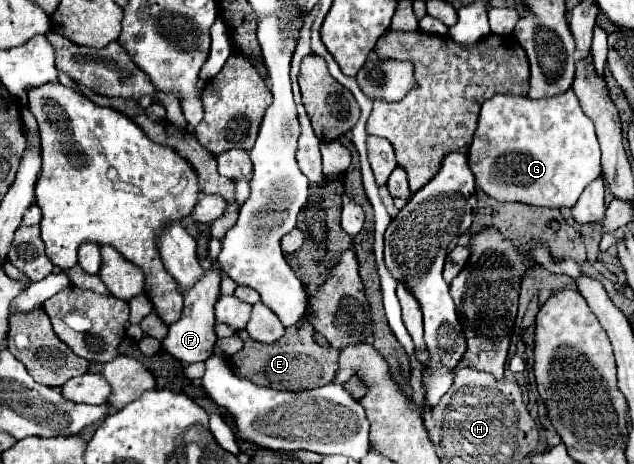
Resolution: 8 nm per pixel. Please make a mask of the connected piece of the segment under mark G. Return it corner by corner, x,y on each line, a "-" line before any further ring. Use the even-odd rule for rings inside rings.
572,89
544,99
512,93
490,97
480,109
468,163
488,197
534,207
572,207
584,187
602,175
594,123
580,109

